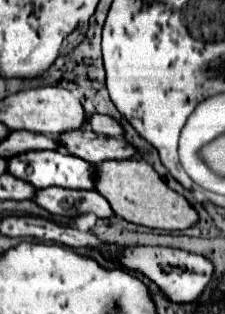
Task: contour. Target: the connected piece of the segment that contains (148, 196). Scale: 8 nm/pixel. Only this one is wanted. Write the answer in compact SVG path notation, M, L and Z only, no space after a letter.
M112 159L96 163L94 189L110 203L112 211L136 225L152 227L152 229L188 229L198 221L198 213L194 207L178 193L174 193L162 177L142 159Z

